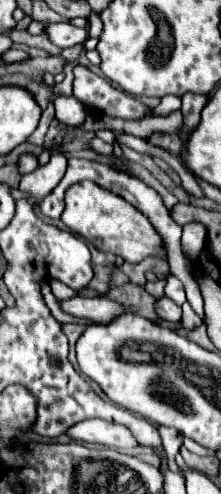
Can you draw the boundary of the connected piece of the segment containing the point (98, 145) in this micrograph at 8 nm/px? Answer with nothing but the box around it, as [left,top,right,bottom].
[90,138,112,156]

